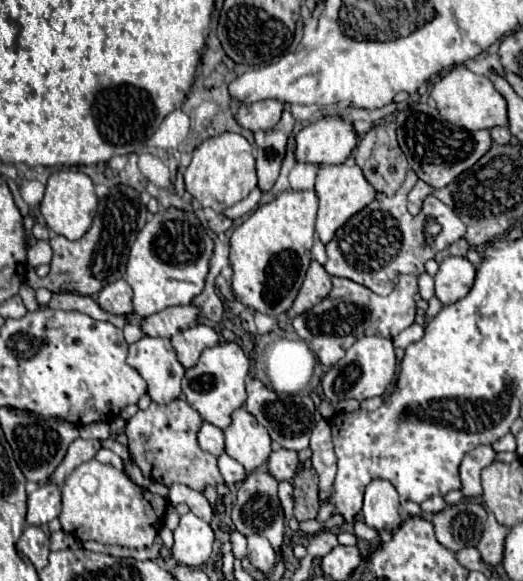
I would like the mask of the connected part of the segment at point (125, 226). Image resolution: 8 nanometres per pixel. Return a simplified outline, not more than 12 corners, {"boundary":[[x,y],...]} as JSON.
{"boundary":[[110,186],[90,230],[54,236],[50,292],[98,294],[124,278],[146,204]]}

